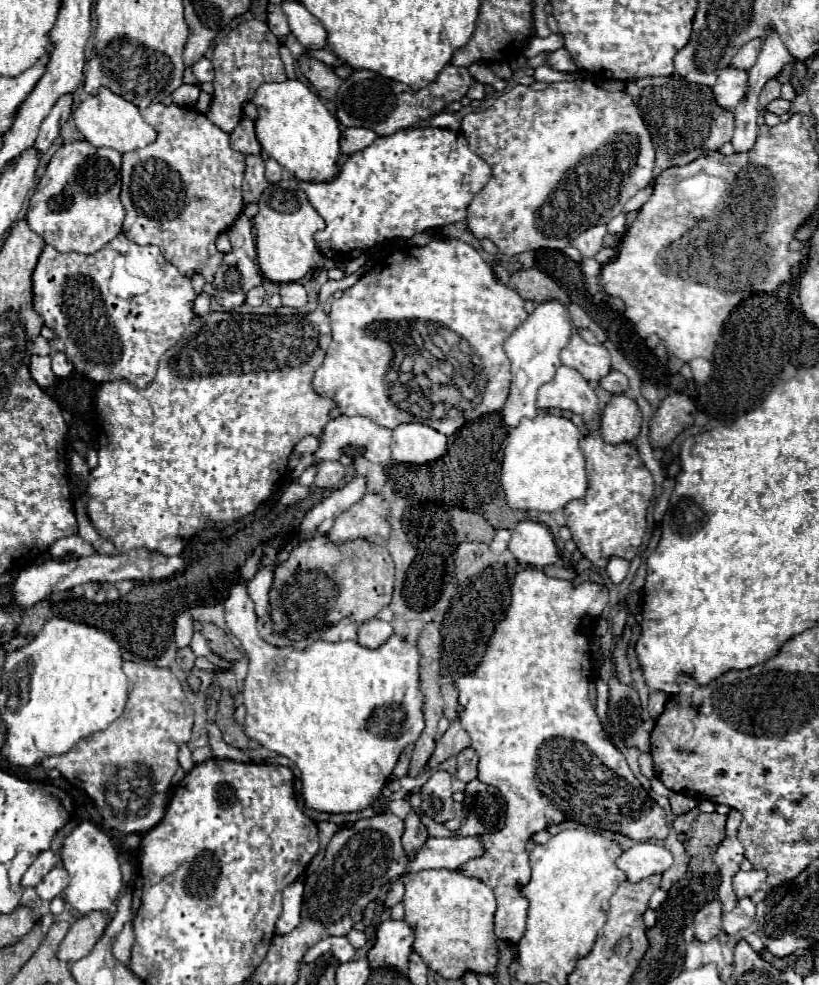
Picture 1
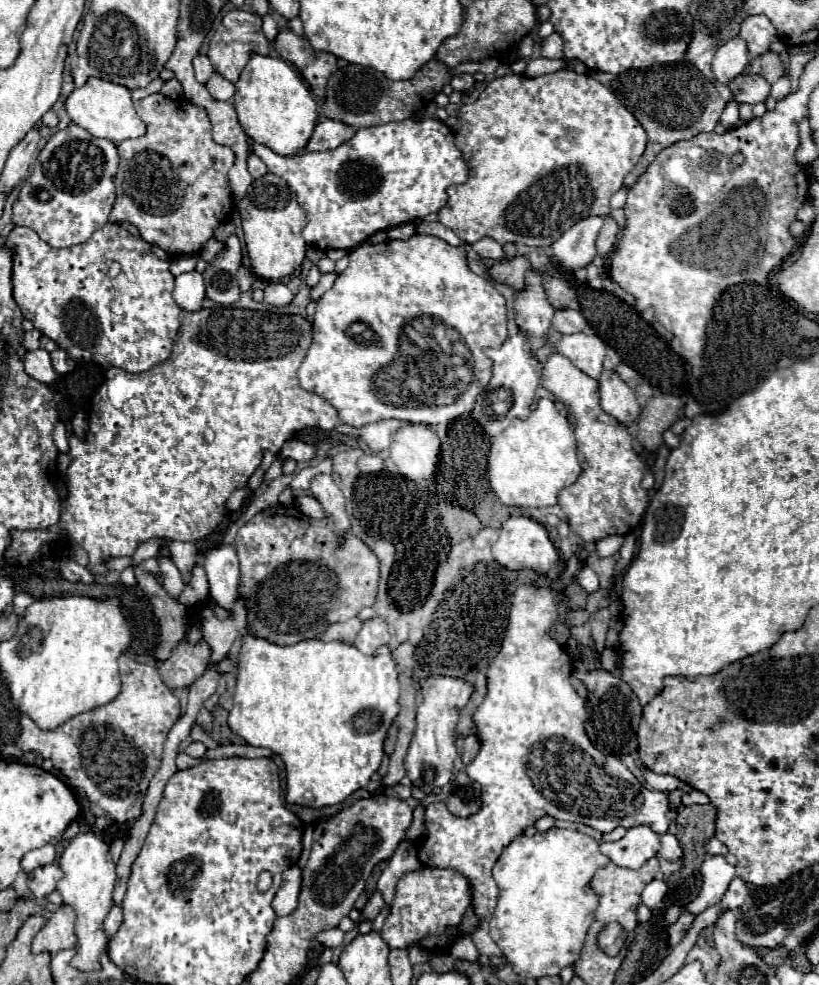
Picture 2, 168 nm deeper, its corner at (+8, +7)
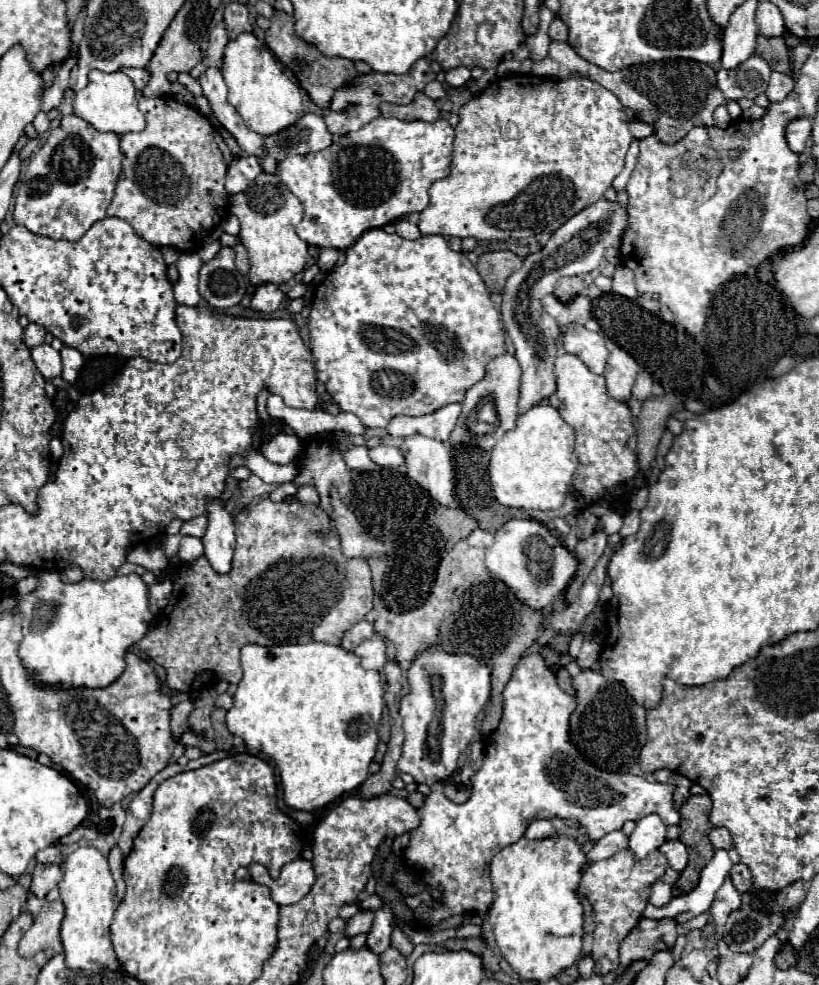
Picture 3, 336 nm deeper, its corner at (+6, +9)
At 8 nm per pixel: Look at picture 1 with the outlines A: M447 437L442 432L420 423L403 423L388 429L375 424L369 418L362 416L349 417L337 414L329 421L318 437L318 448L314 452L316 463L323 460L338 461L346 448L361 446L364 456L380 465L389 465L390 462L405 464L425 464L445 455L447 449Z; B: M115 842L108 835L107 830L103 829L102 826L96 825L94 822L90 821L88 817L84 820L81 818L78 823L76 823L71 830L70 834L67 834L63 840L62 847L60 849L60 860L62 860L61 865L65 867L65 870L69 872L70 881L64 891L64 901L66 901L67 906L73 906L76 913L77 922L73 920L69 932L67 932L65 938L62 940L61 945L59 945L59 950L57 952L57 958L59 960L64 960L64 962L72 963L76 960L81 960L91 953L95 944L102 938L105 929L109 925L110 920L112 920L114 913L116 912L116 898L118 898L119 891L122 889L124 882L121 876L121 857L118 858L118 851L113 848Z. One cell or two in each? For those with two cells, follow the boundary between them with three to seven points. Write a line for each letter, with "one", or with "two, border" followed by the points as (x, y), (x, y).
A: two, border (392, 429), (390, 446), (392, 461)
B: two, border (113, 913), (105, 910), (93, 910), (79, 916)

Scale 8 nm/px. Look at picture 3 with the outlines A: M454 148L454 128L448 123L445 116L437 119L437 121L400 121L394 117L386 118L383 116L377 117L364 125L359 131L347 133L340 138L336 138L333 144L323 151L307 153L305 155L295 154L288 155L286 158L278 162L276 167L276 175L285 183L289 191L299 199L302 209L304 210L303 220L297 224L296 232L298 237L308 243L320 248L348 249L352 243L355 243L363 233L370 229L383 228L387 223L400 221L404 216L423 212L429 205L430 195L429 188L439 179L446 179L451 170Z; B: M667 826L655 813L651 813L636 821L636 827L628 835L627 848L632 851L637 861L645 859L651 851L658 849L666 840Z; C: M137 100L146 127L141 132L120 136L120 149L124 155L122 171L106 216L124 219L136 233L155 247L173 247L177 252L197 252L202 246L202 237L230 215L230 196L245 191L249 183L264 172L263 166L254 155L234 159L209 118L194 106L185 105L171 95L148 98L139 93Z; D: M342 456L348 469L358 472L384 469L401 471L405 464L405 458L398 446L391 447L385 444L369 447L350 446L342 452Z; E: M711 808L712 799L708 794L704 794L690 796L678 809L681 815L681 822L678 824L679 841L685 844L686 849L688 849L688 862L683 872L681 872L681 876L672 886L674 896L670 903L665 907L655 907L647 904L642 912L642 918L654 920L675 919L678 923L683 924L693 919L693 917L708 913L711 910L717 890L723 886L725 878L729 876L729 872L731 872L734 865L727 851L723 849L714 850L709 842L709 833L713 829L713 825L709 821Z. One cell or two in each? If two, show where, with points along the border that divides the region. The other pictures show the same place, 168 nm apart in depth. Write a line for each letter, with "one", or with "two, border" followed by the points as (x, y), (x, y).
A: one
B: one
C: two, border (234, 159), (226, 168), (224, 178), (224, 188), (230, 195)
D: two, border (368, 447), (368, 456), (384, 468)
E: two, border (714, 850), (712, 856), (700, 870), (698, 882), (694, 887), (687, 892), (674, 896)

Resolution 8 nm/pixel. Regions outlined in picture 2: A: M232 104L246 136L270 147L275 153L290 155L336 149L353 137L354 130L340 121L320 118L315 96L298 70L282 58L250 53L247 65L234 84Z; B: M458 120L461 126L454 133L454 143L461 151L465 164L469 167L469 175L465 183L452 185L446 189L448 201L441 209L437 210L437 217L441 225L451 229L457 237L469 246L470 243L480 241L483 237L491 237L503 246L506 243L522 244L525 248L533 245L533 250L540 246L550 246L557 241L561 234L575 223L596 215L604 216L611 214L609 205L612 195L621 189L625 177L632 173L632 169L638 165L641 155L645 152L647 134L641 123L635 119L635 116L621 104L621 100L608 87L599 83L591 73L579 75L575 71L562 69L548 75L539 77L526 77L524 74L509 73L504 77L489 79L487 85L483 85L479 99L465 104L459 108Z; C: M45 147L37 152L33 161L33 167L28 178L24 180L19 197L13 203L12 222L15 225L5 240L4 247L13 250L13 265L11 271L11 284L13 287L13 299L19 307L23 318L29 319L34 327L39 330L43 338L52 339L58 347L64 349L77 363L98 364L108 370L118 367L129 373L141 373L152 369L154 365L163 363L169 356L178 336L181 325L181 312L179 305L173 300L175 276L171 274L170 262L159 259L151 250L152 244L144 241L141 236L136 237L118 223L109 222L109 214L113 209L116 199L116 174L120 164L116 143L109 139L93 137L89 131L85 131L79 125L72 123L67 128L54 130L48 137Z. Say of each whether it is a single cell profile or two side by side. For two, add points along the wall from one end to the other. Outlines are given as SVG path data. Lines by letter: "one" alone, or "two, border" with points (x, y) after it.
A: two, border (319, 117), (303, 147), (304, 151)
B: one
C: two, border (108, 222), (97, 228), (83, 242), (59, 248), (46, 242), (32, 228), (15, 226)

